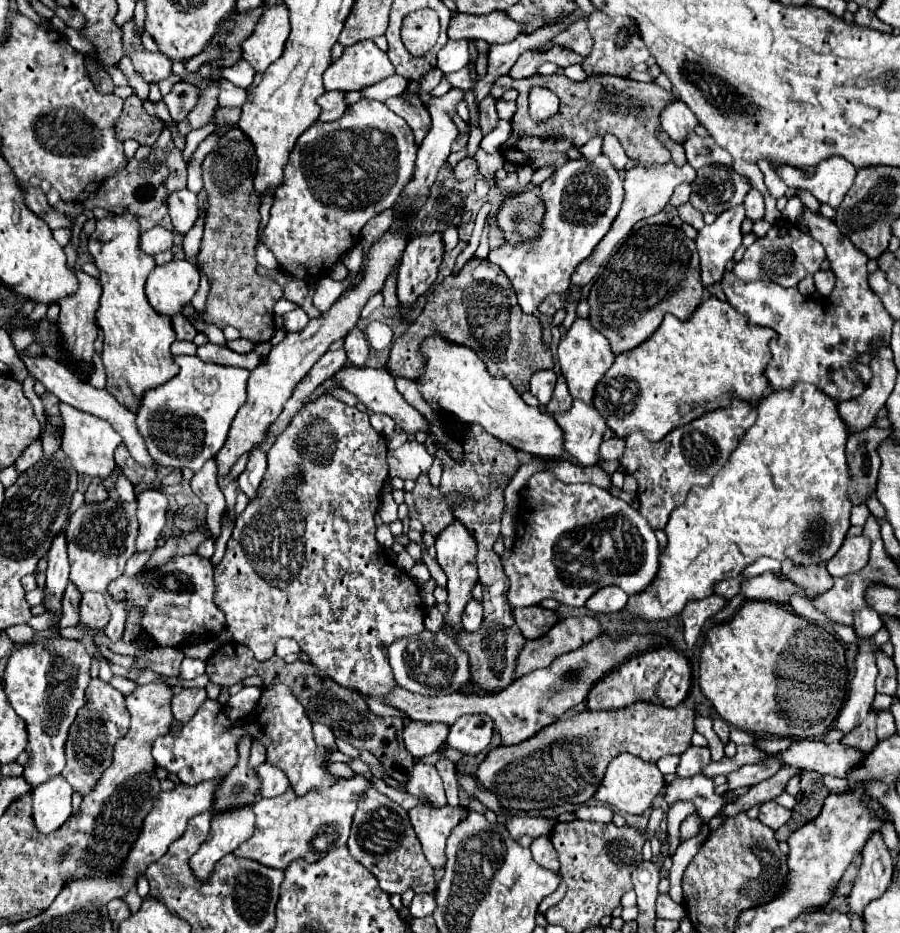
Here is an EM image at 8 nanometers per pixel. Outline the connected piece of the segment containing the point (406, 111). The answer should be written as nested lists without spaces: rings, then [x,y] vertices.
[[[403,93],[403,95],[399,95],[399,97],[387,99],[385,105],[387,105],[393,113],[407,121],[407,125],[409,125],[409,127],[413,129],[413,133],[415,133],[415,143],[421,145],[421,141],[423,141],[425,135],[429,133],[431,117],[429,111],[425,109],[425,105],[421,103],[419,95],[415,95],[415,93]]]

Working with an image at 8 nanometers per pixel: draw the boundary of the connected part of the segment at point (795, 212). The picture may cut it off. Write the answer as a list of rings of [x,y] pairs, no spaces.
[[[798,197],[790,198],[782,211],[782,218],[790,221],[791,223],[795,223],[802,215],[803,207],[804,205]]]

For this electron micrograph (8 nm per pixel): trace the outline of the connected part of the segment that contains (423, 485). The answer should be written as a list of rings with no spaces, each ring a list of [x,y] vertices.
[[[423,475],[417,479],[417,485],[411,493],[405,493],[409,505],[409,517],[415,517],[423,523],[425,533],[439,535],[449,523],[453,523],[451,505],[461,503],[459,495],[443,497],[437,487],[429,483],[429,477]]]

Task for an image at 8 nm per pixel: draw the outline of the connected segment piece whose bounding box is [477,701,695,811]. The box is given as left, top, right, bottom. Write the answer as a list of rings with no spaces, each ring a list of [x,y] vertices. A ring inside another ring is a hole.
[[[633,703],[619,711],[583,711],[569,719],[545,727],[521,745],[501,745],[491,749],[477,769],[481,785],[495,793],[499,803],[509,809],[533,811],[559,807],[565,803],[581,805],[593,797],[601,775],[619,753],[631,753],[655,763],[663,755],[681,755],[691,745],[693,711],[685,703],[663,707],[653,703]]]

